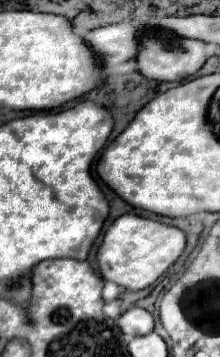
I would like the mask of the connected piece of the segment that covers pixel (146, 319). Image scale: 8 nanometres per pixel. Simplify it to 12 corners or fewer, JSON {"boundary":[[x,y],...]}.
{"boundary":[[132,307],[118,319],[124,335],[146,335],[154,319]]}

